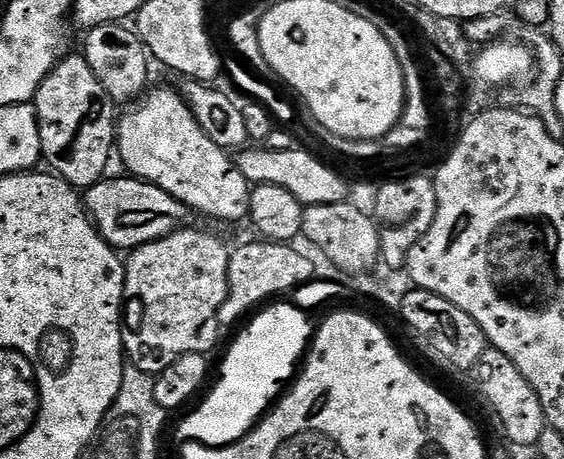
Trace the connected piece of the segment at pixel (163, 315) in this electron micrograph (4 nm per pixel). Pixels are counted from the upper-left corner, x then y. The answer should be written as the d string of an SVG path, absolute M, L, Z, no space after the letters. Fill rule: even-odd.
M189 228L141 245L125 261L121 338L128 364L139 371L162 373L175 359L192 353L209 355L217 345L217 316L229 290L231 249L215 234Z

